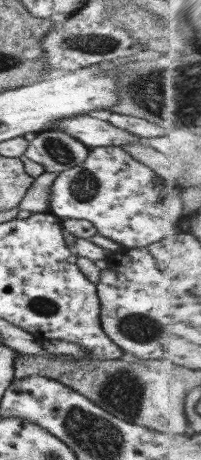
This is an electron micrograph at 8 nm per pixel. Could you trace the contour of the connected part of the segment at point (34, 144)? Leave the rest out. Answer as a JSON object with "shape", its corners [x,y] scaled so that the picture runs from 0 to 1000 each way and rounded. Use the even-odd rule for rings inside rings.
{"shape":[[[284,283],[184,289],[139,309],[119,339],[194,357],[219,374],[294,378],[423,350],[443,322]]]}

